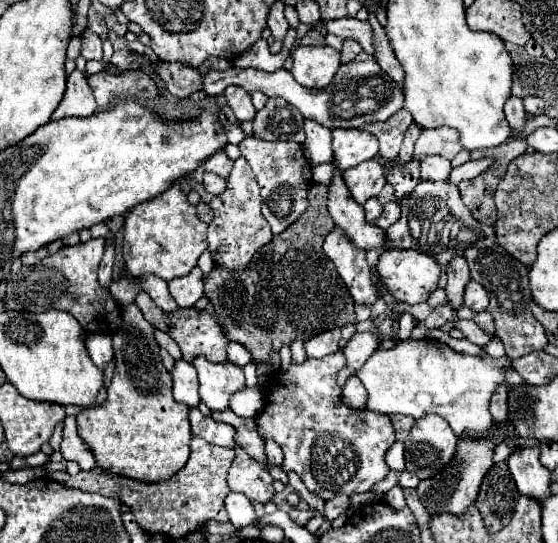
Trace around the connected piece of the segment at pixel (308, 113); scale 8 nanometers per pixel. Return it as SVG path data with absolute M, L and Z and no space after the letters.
M359 53L353 61L341 65L339 71L333 77L333 83L325 89L301 87L293 79L291 71L287 71L287 69L267 73L267 71L257 71L257 69L231 67L231 69L221 71L221 73L209 71L209 73L201 75L197 69L191 69L183 63L163 63L163 61L159 61L159 63L153 63L153 67L159 73L159 77L167 83L167 89L177 97L189 97L193 91L199 91L199 89L203 89L207 95L221 95L225 91L225 87L239 85L247 93L261 91L267 97L281 97L287 103L295 105L305 119L313 119L313 121L317 121L317 123L321 123L323 127L329 127L329 129L337 129L337 127L359 129L365 123L387 121L391 115L395 115L395 111L399 111L403 107L403 99L405 99L399 85L395 85L395 81L391 81L391 77L387 77L381 71L375 57L367 55L367 53Z

